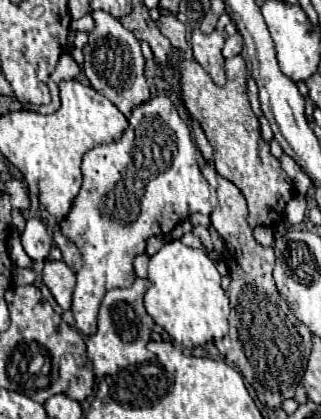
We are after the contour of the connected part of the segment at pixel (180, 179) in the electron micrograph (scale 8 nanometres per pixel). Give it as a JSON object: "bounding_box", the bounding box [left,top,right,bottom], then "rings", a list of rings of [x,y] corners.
{"bounding_box":[62,93,216,335],"rings":[[[158,93],[150,101],[140,103],[132,109],[130,125],[122,133],[120,139],[96,145],[82,159],[82,175],[84,183],[74,199],[74,205],[62,221],[62,233],[74,241],[82,253],[82,269],[76,281],[72,313],[76,319],[76,329],[84,335],[92,335],[96,331],[96,315],[102,297],[116,287],[128,287],[134,281],[132,259],[144,253],[146,239],[152,235],[168,235],[174,225],[184,221],[190,213],[210,215],[216,207],[216,191],[202,177],[196,161],[196,145],[192,143],[192,135],[188,125],[180,119],[176,107],[168,99],[168,95]]]}

